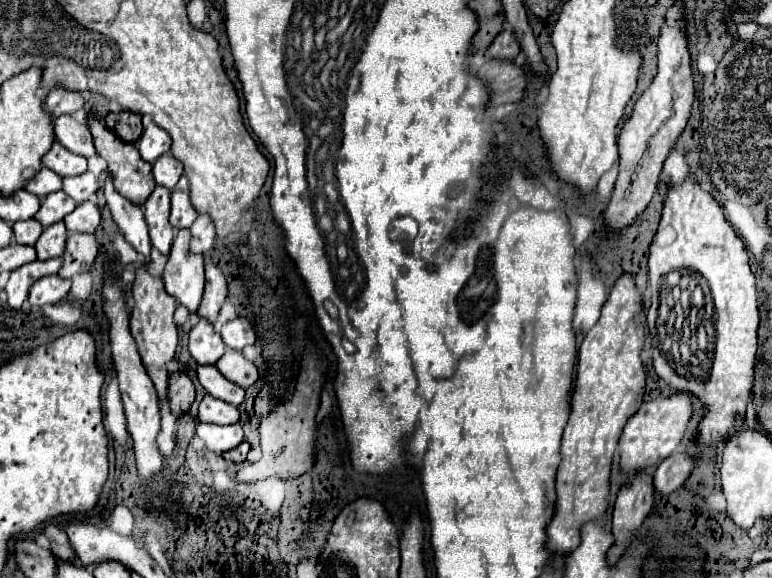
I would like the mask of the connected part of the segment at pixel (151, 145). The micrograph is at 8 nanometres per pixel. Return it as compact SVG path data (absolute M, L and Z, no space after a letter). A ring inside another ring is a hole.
M148 124L140 136L140 140L136 142L138 150L140 150L140 156L146 160L146 162L154 162L158 156L166 154L170 150L170 136L168 132L164 132L160 126L156 124Z

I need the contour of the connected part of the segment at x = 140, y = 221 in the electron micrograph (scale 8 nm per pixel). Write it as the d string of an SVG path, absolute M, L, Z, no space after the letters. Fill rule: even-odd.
M108 174L106 178L106 186L104 186L104 194L106 194L106 202L108 208L112 212L114 222L118 224L120 232L126 236L126 240L140 252L146 256L146 260L150 260L150 236L148 236L148 226L144 220L144 212L142 206L130 202L128 198L120 196L120 192L116 192L114 184L112 184L112 174Z

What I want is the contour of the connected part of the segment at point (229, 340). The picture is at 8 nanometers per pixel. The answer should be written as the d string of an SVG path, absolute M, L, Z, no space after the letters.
M238 316L232 322L222 326L222 338L226 342L226 346L234 348L234 350L242 350L244 346L250 346L256 342L256 330L252 320Z

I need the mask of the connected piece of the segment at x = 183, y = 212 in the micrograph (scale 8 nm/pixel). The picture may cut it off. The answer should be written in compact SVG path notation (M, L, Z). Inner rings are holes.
M182 176L172 190L172 208L170 208L170 224L174 228L190 228L196 220L196 210L188 196L188 178Z

